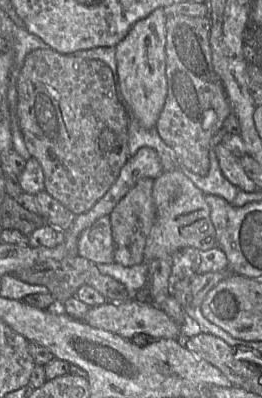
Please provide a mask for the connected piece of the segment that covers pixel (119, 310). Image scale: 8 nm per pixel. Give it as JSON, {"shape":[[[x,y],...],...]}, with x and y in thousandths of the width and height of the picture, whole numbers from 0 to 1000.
{"shape":[[[508,746],[466,759],[420,759],[340,776],[313,804],[359,824],[393,827],[500,854],[523,839],[561,839],[592,854],[618,849],[691,852],[695,817],[676,814],[595,764],[550,764]]]}

